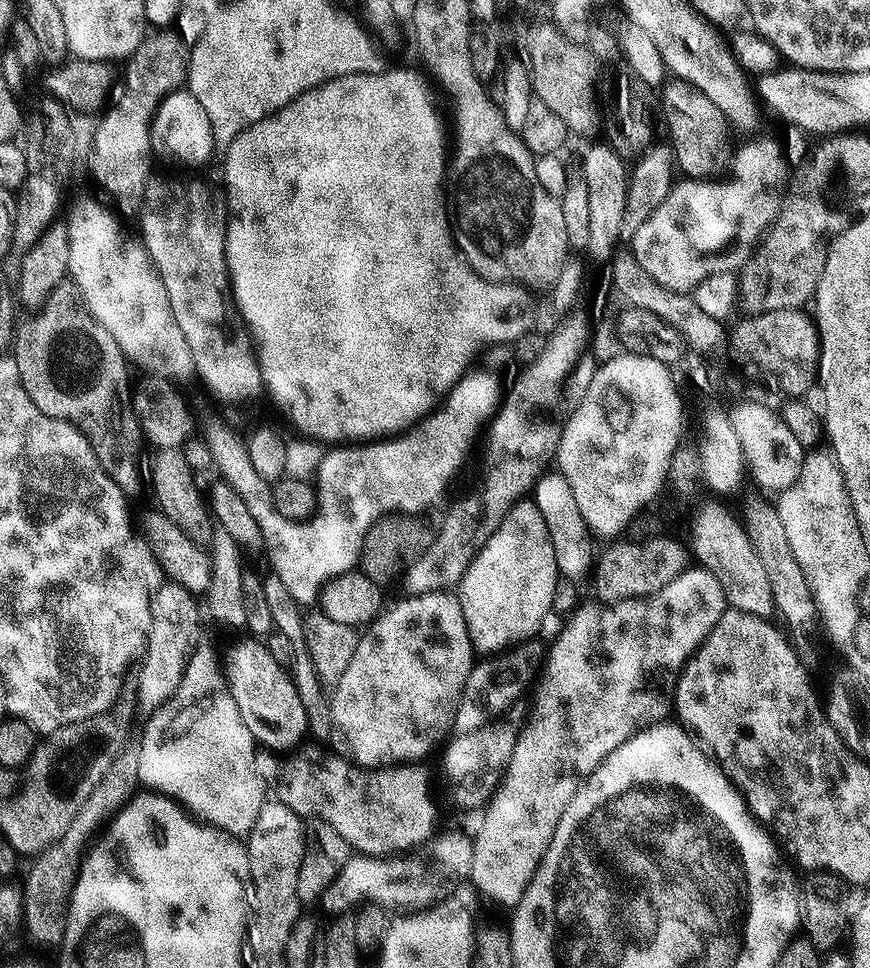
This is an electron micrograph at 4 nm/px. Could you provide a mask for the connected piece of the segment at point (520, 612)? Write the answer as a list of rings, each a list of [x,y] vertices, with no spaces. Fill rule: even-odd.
[[[532,498],[518,501],[502,518],[491,538],[479,545],[476,555],[472,557],[472,564],[458,585],[462,614],[473,649],[477,653],[484,652],[480,654],[499,654],[515,645],[531,641],[535,637],[532,635],[543,626],[544,619],[552,612],[554,586],[560,575],[554,546],[551,545],[541,511]]]

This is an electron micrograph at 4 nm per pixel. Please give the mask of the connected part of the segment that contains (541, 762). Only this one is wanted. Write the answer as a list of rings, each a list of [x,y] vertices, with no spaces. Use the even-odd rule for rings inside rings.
[[[699,566],[689,567],[687,572],[678,574],[674,582],[662,586],[649,596],[638,596],[630,600],[618,601],[608,611],[608,633],[604,636],[604,652],[595,652],[596,648],[596,608],[595,603],[585,603],[579,610],[571,613],[563,621],[564,629],[556,636],[552,648],[547,649],[542,671],[535,685],[536,697],[532,700],[532,713],[519,729],[516,745],[510,755],[508,764],[536,764],[536,768],[506,768],[503,777],[487,801],[488,813],[480,824],[480,833],[488,840],[508,840],[516,830],[518,820],[518,842],[528,842],[528,838],[536,838],[536,820],[540,820],[540,840],[557,839],[558,830],[568,812],[568,803],[576,796],[576,772],[595,773],[595,770],[615,748],[622,746],[631,736],[635,736],[642,728],[659,725],[669,719],[674,708],[674,700],[664,689],[663,676],[667,672],[679,673],[704,639],[714,630],[714,626],[726,611],[724,591],[714,573]],[[528,792],[532,796],[540,796],[540,800],[528,800]],[[532,808],[544,808],[540,816],[532,812]]]

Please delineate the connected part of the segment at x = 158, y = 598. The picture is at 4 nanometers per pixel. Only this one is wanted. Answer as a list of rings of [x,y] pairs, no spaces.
[[[164,582],[159,585],[150,595],[150,630],[148,631],[148,646],[144,650],[144,655],[142,659],[139,661],[138,669],[140,668],[140,673],[136,676],[136,689],[134,689],[134,695],[136,697],[136,706],[137,709],[144,714],[151,714],[156,711],[156,709],[160,708],[166,701],[172,697],[175,692],[178,690],[178,686],[182,682],[182,674],[186,670],[186,666],[190,662],[190,658],[193,654],[196,653],[198,645],[201,643],[200,640],[200,612],[202,616],[202,608],[198,603],[196,605],[197,597],[190,591],[183,588],[180,584],[174,584],[171,582]]]

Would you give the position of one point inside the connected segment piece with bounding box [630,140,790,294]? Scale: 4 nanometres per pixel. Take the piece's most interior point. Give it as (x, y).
(702, 223)

